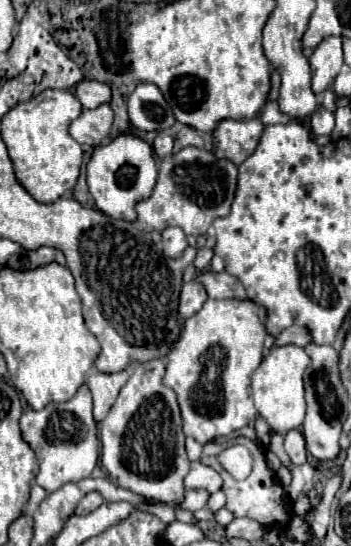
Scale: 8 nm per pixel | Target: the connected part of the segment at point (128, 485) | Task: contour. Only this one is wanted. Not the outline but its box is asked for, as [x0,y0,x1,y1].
[101,359,189,507]

